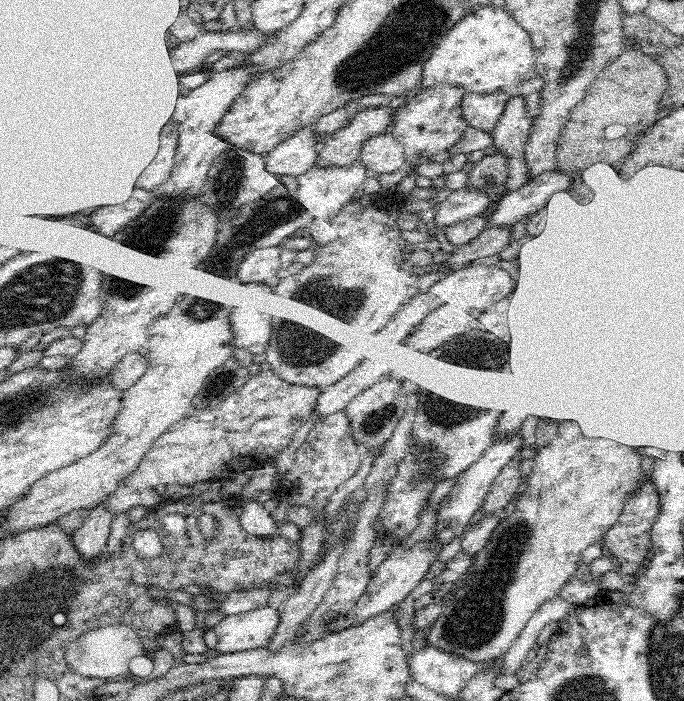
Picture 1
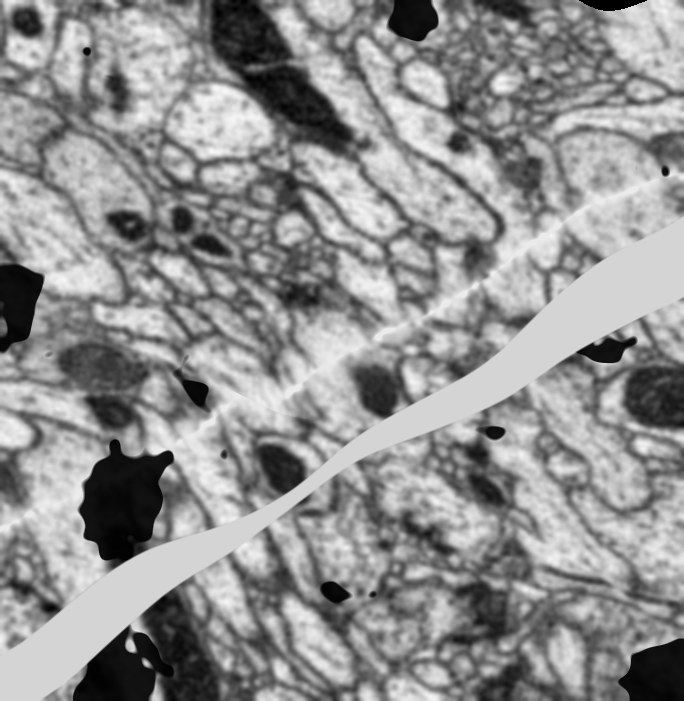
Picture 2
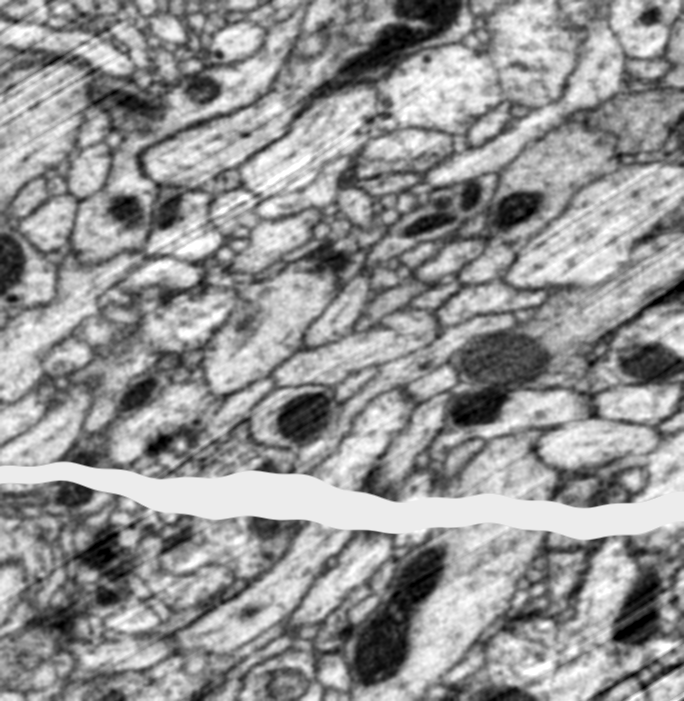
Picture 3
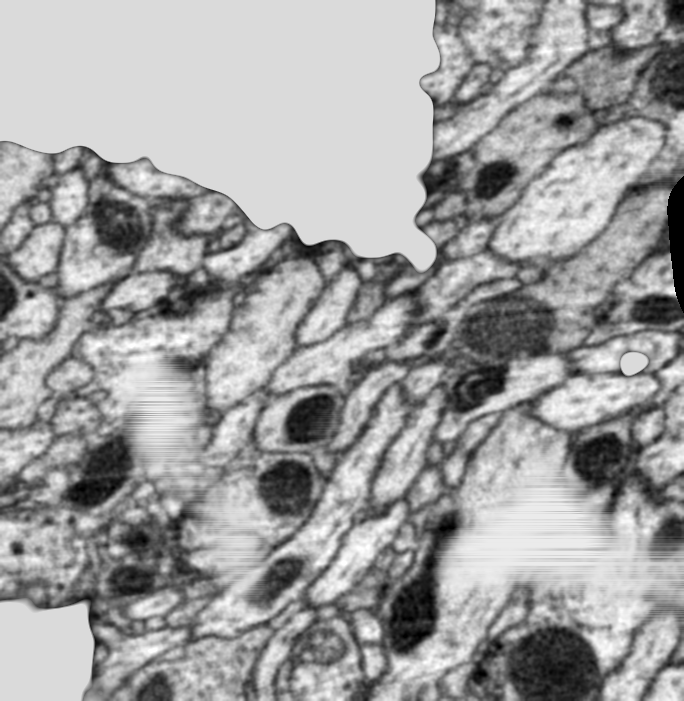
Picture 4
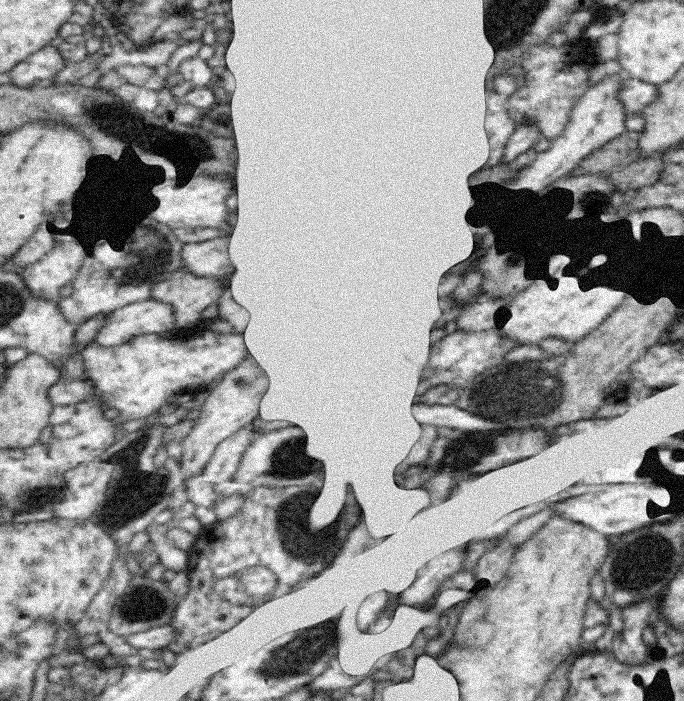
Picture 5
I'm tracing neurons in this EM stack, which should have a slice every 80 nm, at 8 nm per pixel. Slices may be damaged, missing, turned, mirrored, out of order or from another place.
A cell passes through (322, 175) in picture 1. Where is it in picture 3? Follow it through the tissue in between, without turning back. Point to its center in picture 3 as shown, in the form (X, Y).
(271, 238)

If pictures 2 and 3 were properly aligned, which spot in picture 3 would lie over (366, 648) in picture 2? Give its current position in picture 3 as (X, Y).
(211, 602)

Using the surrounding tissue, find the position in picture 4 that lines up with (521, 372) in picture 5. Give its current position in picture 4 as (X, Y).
(509, 304)

